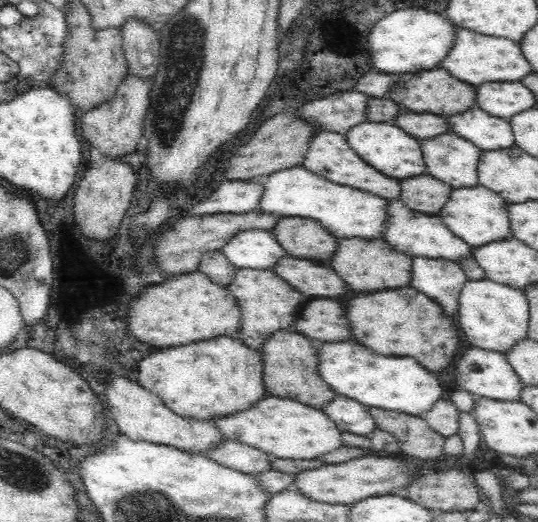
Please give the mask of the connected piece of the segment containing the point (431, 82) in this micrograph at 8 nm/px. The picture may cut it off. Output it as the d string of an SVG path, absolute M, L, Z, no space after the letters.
M440 67L398 77L398 81L392 85L388 97L408 111L434 113L434 115L454 115L458 111L466 111L476 105L474 87L454 79L446 69L440 69Z

